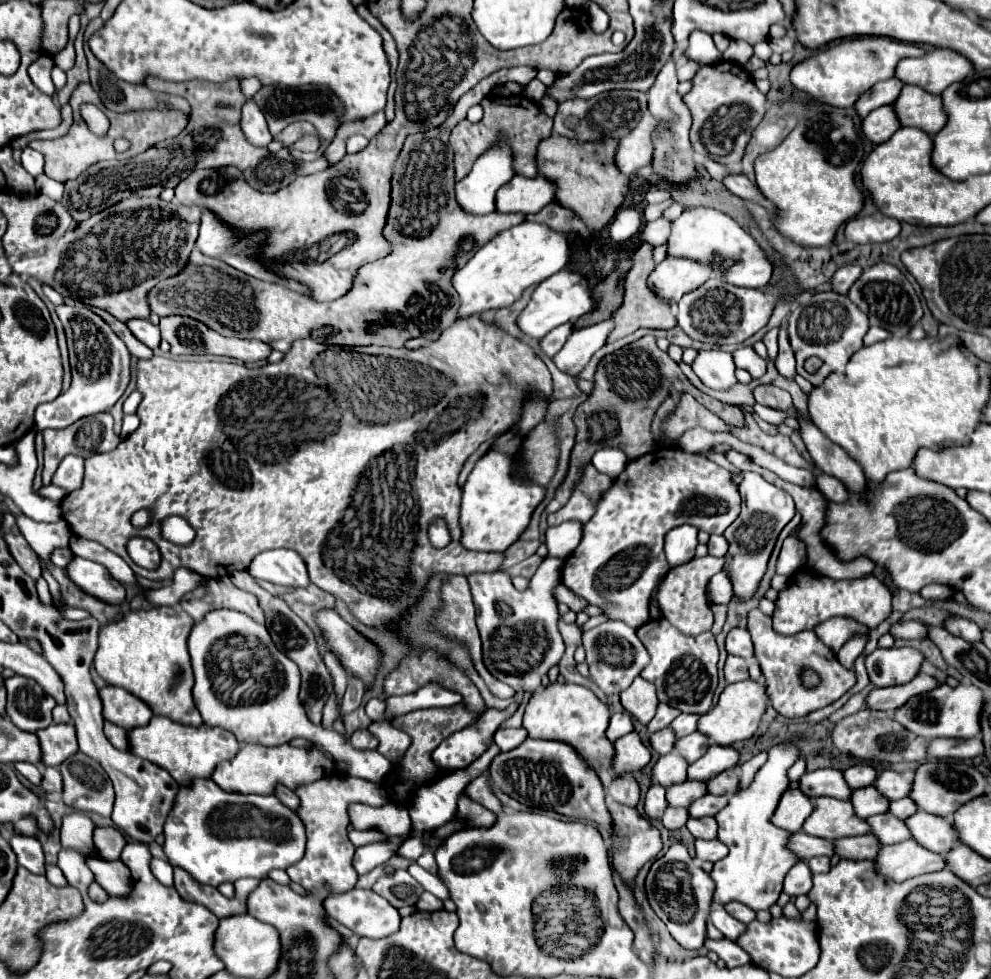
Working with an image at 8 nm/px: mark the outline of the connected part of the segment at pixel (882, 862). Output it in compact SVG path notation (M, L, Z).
M914 840L882 846L878 856L874 858L874 868L878 868L878 874L894 882L910 880L914 876L922 876L928 872L938 872L944 866L946 862L940 854L924 850Z

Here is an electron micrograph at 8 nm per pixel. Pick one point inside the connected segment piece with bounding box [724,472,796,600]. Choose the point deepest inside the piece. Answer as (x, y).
(752, 535)

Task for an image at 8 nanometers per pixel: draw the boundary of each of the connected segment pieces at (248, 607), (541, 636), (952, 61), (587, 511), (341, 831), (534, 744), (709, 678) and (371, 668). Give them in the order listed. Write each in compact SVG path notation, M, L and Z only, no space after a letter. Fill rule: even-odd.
M228 576L210 578L206 596L194 598L194 600L182 600L182 608L192 616L194 622L202 620L206 612L218 610L218 608L238 610L238 612L250 616L252 620L258 620L260 624L264 622L264 614L262 614L262 610L258 606L256 596L236 588Z
M546 558L524 592L518 592L504 572L472 574L468 578L476 606L476 624L482 636L484 664L494 678L506 682L516 692L538 690L542 676L562 658L564 642L558 632L558 604L550 594L560 584L560 568L560 558Z
M936 48L922 58L902 58L896 66L896 78L904 84L926 88L940 94L954 82L962 82L972 72L972 64L950 50Z
M584 464L582 476L580 476L578 484L574 486L566 506L554 514L548 514L548 526L558 526L566 520L588 522L594 514L592 500L596 500L604 490L608 490L610 484L612 484L612 478L596 474L592 464Z
M334 774L330 778L322 778L314 784L296 788L296 794L300 796L300 806L296 808L296 814L306 826L308 846L306 846L306 858L286 870L290 880L304 886L310 892L318 890L318 888L326 888L330 896L348 892L350 888L356 886L358 874L354 872L354 866L352 866L354 844L348 840L346 808L350 802L366 802L368 806L384 806L388 802L386 792L382 790L380 784L360 780L354 776L342 778L342 776Z
M526 738L520 748L498 754L488 772L496 788L530 808L554 810L568 818L586 818L596 826L608 826L612 832L610 812L604 804L604 786L594 768L586 766L584 758L570 744Z
M660 618L648 620L642 628L638 628L638 638L652 658L640 676L656 686L658 700L686 714L706 714L712 708L712 698L718 684L718 646L712 632L684 636L668 620Z
M336 610L318 612L316 622L328 640L328 648L340 658L344 668L360 676L366 684L370 684L376 668L380 666L378 650L366 638L354 632L336 614Z

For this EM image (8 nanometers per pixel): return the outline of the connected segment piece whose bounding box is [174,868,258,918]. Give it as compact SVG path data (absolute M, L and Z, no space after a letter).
M174 868L174 888L184 900L190 900L194 904L206 906L210 912L214 912L218 918L224 916L238 916L242 912L248 914L246 908L246 896L256 888L258 880L254 878L242 878L236 880L236 894L232 898L222 896L216 888L212 886L202 886L194 882L184 870Z

